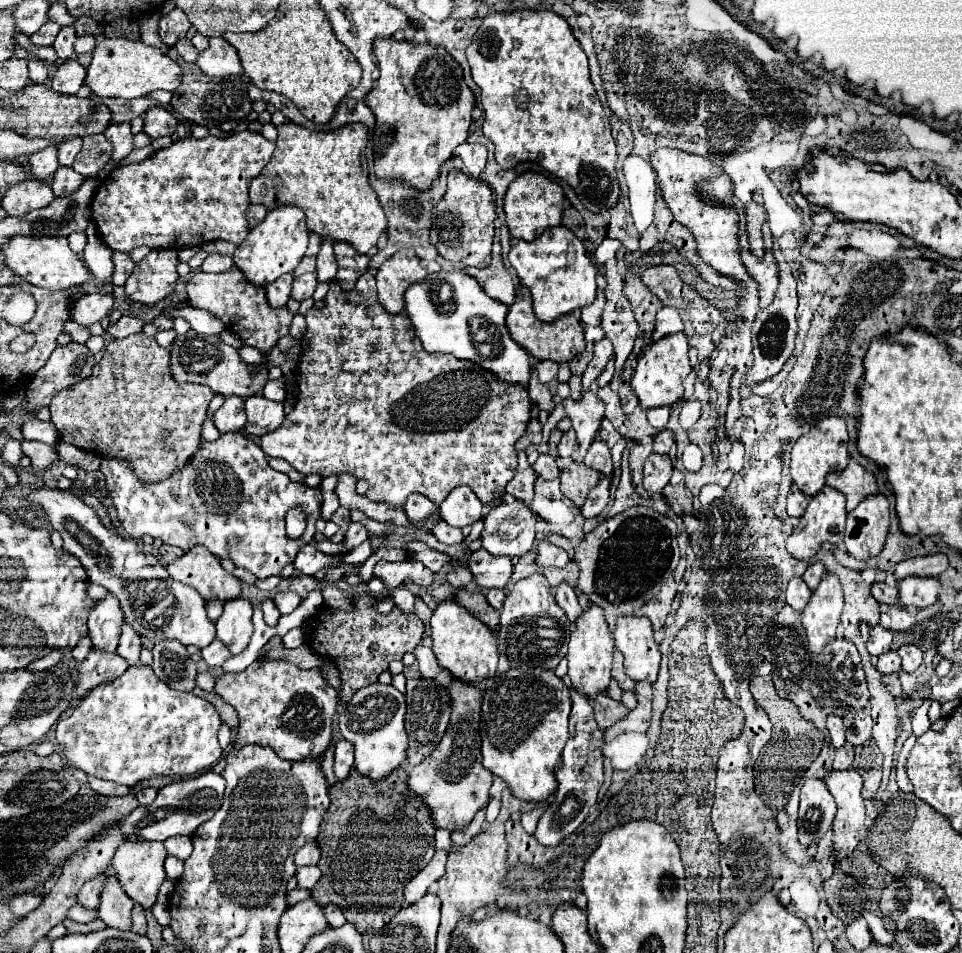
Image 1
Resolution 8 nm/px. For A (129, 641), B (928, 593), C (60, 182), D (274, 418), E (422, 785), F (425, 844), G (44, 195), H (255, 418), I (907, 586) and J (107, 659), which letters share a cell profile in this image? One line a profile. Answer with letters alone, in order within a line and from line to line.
A
B I
C
D H
E
F
G
J

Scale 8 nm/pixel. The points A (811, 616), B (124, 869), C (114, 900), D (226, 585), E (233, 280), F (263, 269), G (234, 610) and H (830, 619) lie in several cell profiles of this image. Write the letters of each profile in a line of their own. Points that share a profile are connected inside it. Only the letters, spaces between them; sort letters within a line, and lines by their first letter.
A H
B
C
D
E
F
G

